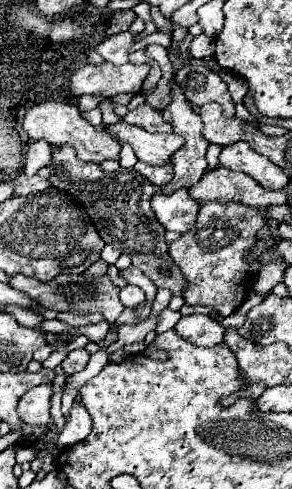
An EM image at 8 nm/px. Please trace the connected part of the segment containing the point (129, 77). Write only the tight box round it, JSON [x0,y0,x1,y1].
[71,63,151,97]

